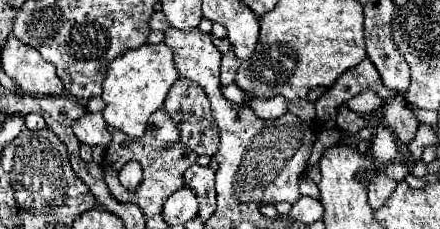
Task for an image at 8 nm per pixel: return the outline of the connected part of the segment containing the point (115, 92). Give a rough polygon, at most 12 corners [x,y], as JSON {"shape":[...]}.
{"shape":[[165,43],[109,63],[105,123],[143,137],[179,73]]}

